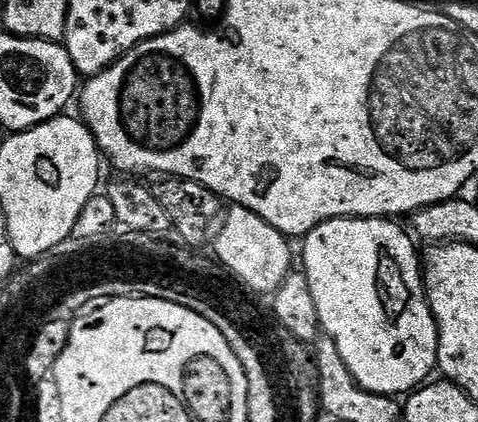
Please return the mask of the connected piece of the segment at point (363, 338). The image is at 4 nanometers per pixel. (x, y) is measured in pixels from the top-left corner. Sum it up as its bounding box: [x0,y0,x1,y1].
[301,218,439,398]

